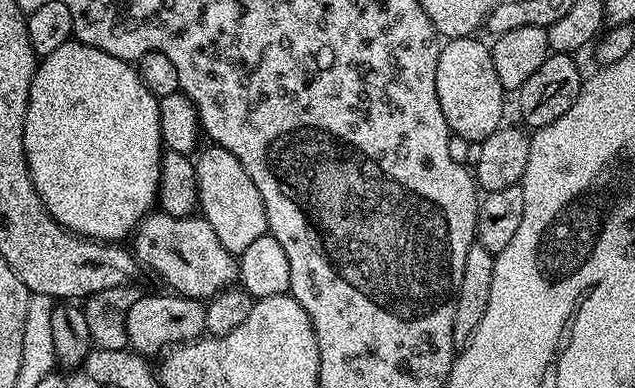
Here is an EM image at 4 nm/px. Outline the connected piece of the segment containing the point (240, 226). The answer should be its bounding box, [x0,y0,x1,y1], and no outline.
[194,145,268,254]

